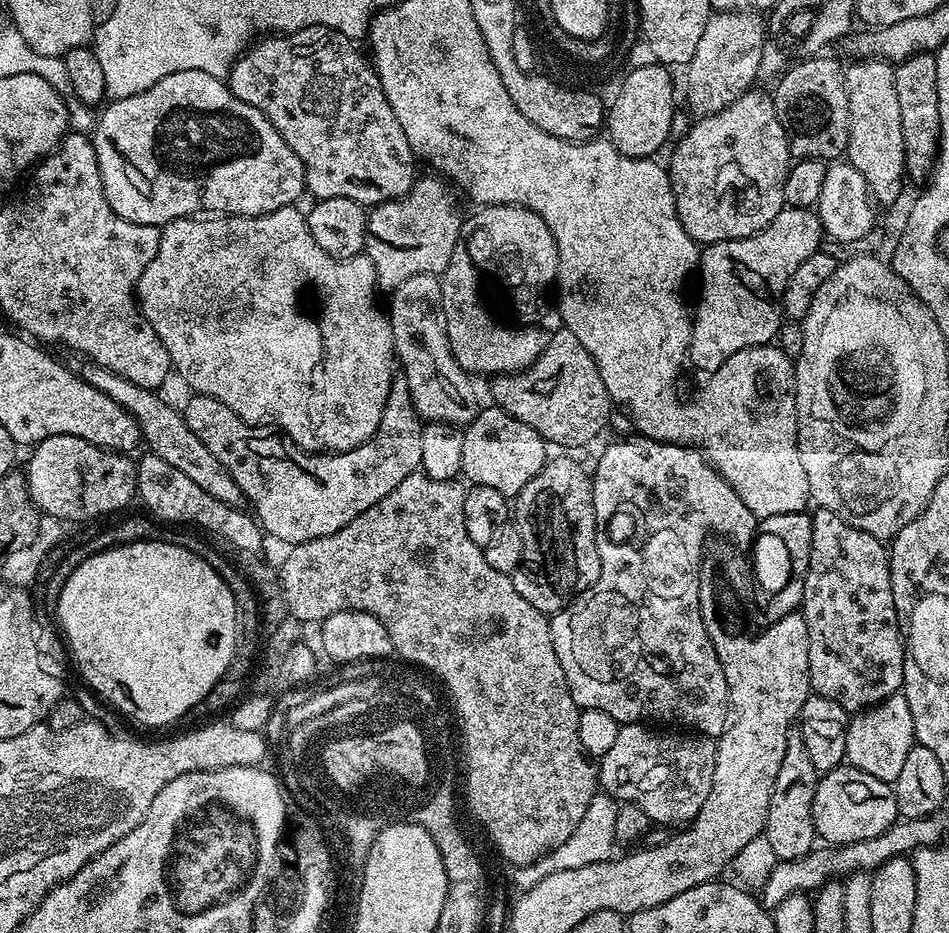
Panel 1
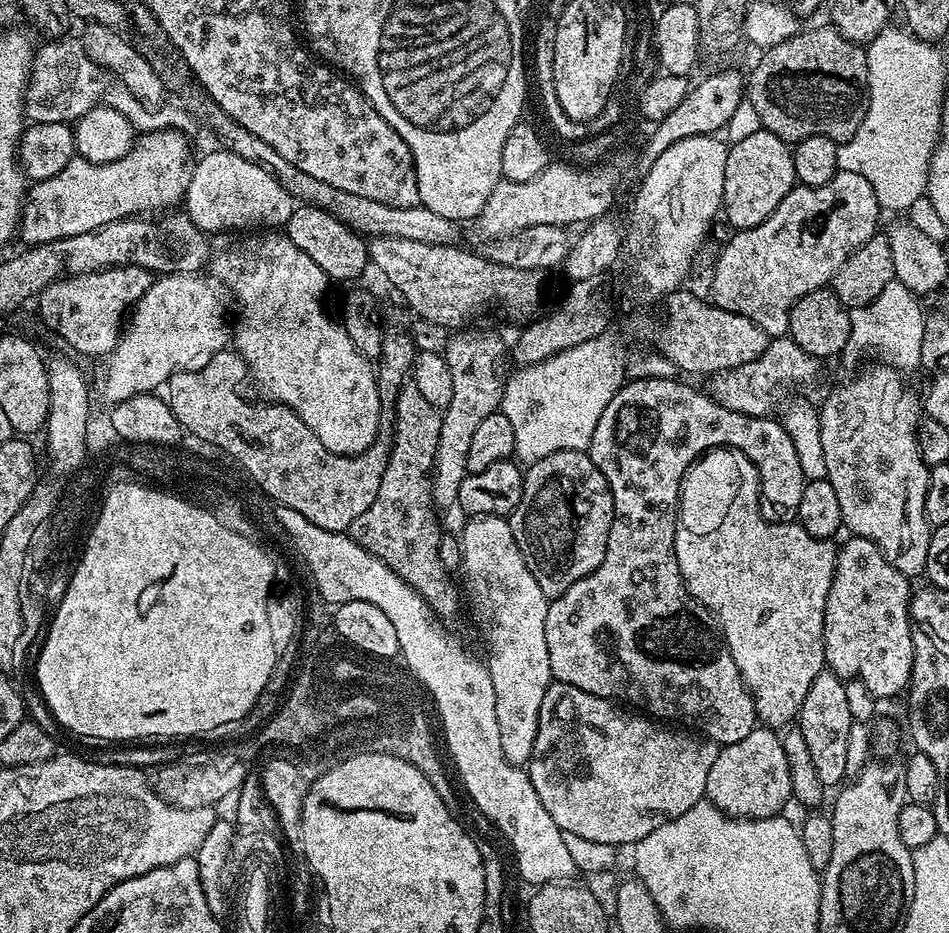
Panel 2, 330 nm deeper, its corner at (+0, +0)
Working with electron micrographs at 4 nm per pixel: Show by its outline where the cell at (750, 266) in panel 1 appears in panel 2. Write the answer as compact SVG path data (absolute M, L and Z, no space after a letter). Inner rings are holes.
M837 172L826 186L793 188L786 198L758 226L733 231L728 245L720 252L716 260L716 269L712 272L711 303L722 310L730 310L734 314L742 314L750 318L770 338L788 336L790 310L806 294L831 285L834 274L869 238L877 235L876 223L882 217L880 203L874 198L874 190L862 174L853 172Z

